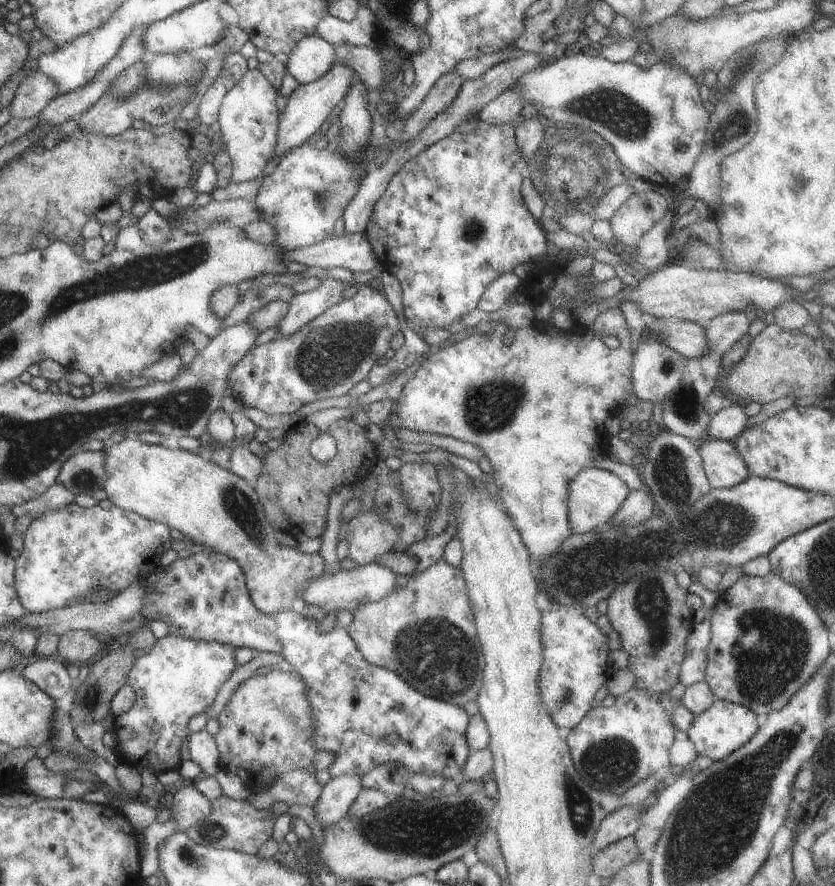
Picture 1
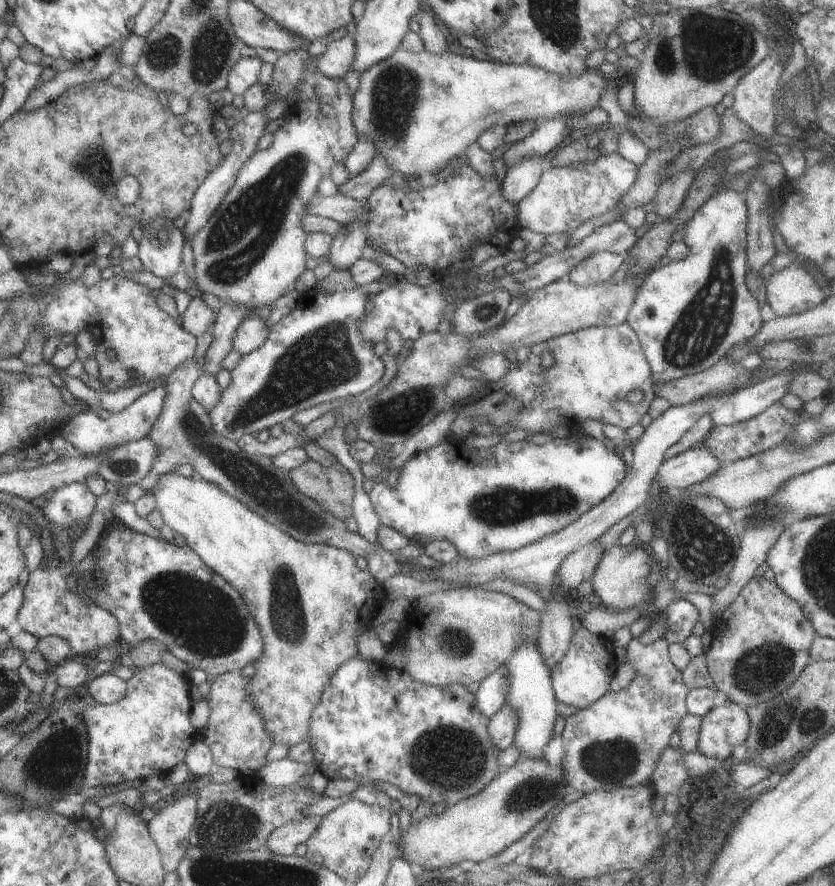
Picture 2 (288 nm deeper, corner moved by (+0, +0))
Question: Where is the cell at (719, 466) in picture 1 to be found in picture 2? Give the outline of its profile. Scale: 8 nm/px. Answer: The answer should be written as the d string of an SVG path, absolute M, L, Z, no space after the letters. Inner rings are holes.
M699 444L665 460L659 466L655 478L659 480L661 490L687 490L699 482L705 482L719 470L719 458Z

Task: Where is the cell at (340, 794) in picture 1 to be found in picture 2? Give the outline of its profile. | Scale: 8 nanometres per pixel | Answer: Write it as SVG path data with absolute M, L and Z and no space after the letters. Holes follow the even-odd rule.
M317 816L311 818L301 818L299 822L287 822L285 826L273 830L265 842L265 848L269 852L281 854L281 856L291 856L293 850L307 842L309 836L313 836L319 828L321 820Z

